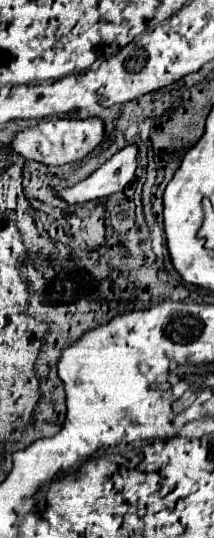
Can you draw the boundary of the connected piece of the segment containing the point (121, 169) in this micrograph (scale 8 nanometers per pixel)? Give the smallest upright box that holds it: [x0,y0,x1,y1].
[67,144,137,204]

